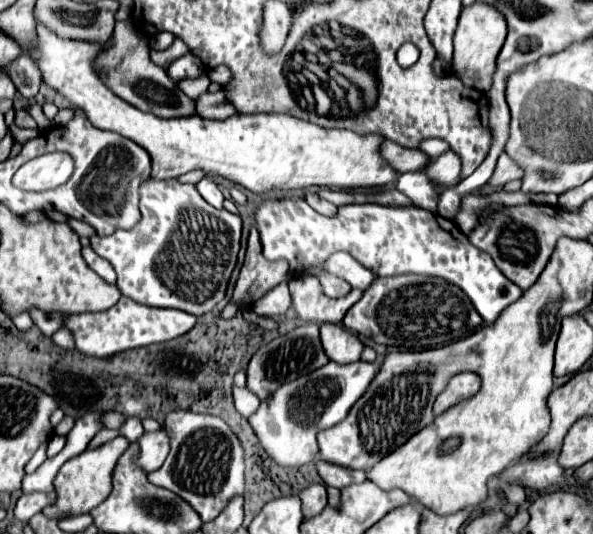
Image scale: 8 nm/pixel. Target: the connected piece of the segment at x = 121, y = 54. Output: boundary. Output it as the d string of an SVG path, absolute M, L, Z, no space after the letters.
M117 22L115 32L111 38L111 46L105 46L101 54L97 54L95 66L101 72L103 82L117 94L119 98L125 98L125 102L137 106L139 110L151 112L159 118L177 118L177 116L189 116L195 114L193 98L185 96L177 84L169 78L169 74L151 62L149 58L149 40L145 36L139 36L131 22Z

